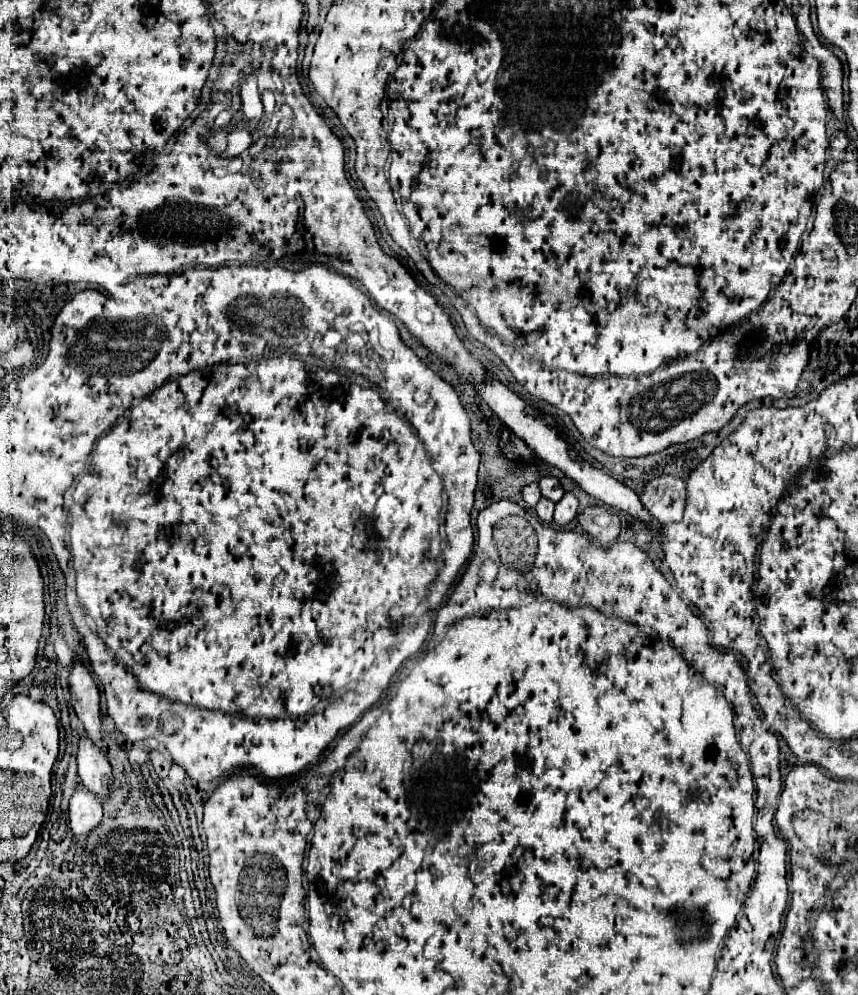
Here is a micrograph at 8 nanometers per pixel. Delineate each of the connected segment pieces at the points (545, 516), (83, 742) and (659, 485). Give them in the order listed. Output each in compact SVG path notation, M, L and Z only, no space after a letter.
M540 498L540 502L534 506L536 514L544 520L544 522L552 522L552 512L554 512L554 502L548 500L548 498Z
M80 734L78 738L78 778L80 782L98 794L100 802L104 802L110 794L112 784L112 768L106 758L106 752L98 748L88 734Z
M658 476L646 482L640 502L656 522L678 522L684 512L684 480L676 476Z

